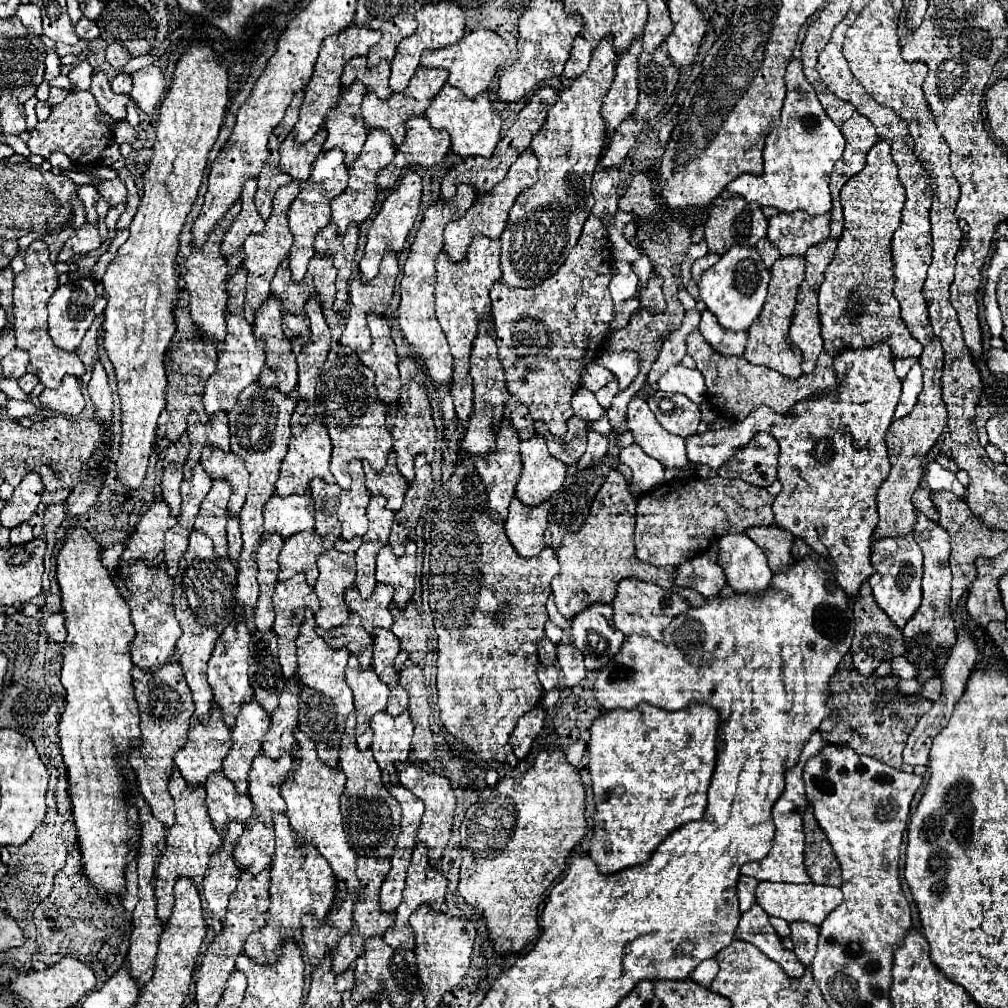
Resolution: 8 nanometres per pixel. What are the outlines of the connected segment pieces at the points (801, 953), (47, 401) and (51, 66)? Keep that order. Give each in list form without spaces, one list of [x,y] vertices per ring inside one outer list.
[[[794,921],[790,923],[790,929],[792,929],[792,943],[794,943],[794,953],[798,957],[798,961],[808,967],[814,959],[814,953],[816,953],[816,939],[818,939],[818,927],[812,925],[812,923],[806,923],[806,921]]]
[[[66,375],[56,389],[44,389],[38,401],[44,409],[50,409],[62,415],[78,415],[84,409],[80,383],[74,375]]]
[[[50,51],[46,55],[46,75],[44,75],[44,81],[50,81],[54,77],[60,75],[60,59],[56,55],[56,51]]]

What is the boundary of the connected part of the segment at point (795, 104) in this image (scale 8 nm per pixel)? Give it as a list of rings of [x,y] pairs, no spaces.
[[[792,59],[786,69],[786,99],[782,107],[780,125],[774,127],[764,145],[764,173],[760,177],[740,175],[728,183],[730,193],[738,193],[744,199],[760,203],[762,207],[776,207],[778,211],[808,211],[810,215],[820,215],[832,209],[830,201],[830,173],[834,163],[842,157],[844,137],[836,123],[822,109],[814,89],[804,79],[800,59]]]

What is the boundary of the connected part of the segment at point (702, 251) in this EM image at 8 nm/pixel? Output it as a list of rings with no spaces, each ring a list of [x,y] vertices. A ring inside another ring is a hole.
[[[704,240],[700,241],[697,244],[692,244],[685,256],[684,263],[682,263],[682,285],[688,283],[690,279],[690,267],[694,263],[694,259],[703,257],[708,253],[708,247]]]

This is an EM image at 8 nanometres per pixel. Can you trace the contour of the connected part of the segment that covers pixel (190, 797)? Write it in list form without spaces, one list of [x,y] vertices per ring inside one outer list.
[[[176,765],[170,771],[170,795],[172,795],[174,805],[176,805],[176,821],[166,831],[166,847],[162,849],[162,857],[160,857],[160,865],[158,865],[158,873],[162,873],[162,877],[158,877],[158,881],[156,881],[158,897],[160,897],[160,901],[158,901],[158,917],[160,919],[168,917],[172,907],[174,907],[174,893],[172,891],[174,891],[174,883],[178,881],[178,877],[186,875],[192,881],[200,883],[204,873],[206,873],[208,859],[210,859],[212,851],[216,851],[216,847],[220,847],[220,835],[212,827],[212,821],[210,821],[208,811],[206,811],[204,787],[192,789],[182,779]]]

